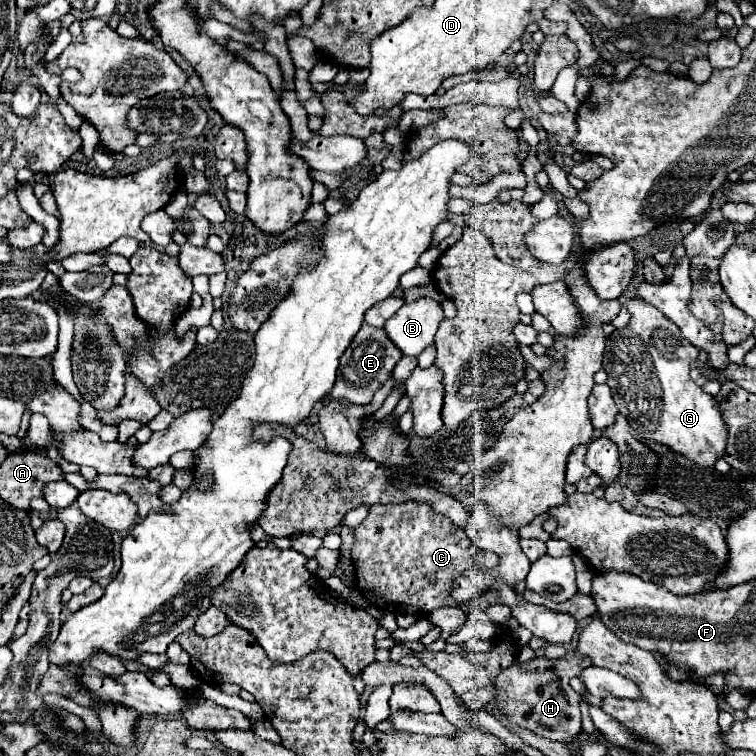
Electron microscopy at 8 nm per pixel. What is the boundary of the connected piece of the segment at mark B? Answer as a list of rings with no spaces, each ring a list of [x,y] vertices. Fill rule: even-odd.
[[[431,297],[403,305],[387,323],[385,333],[403,355],[417,357],[435,341],[439,323],[445,319],[443,309]]]

